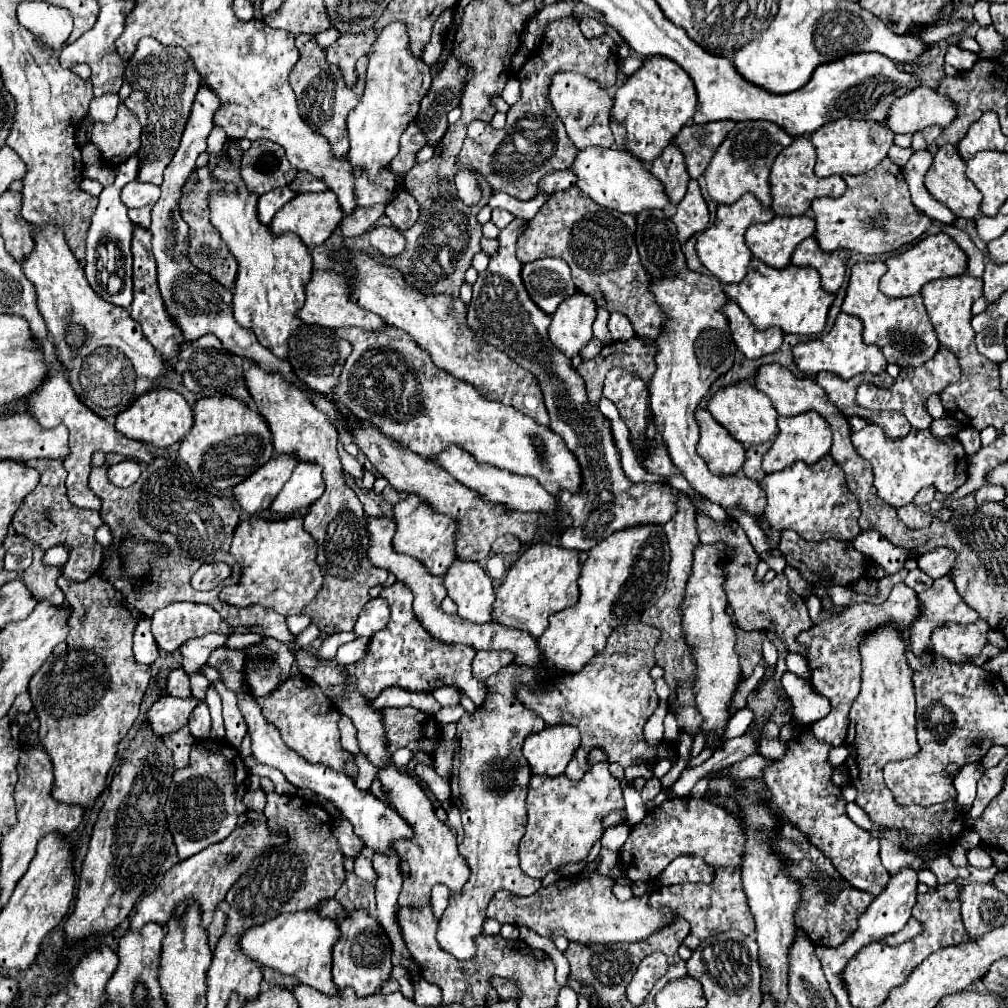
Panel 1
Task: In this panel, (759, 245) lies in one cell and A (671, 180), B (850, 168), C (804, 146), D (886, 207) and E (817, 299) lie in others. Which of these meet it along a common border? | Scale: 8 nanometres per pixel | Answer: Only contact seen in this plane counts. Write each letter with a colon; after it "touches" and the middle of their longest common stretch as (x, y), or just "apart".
A: apart
B: apart
C: touches (789, 216)
D: touches (814, 227)
E: touches (768, 264)

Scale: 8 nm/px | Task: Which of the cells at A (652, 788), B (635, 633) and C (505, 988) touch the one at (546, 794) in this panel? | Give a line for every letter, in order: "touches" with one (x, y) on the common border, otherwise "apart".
A: apart
B: touches (573, 779)
C: apart

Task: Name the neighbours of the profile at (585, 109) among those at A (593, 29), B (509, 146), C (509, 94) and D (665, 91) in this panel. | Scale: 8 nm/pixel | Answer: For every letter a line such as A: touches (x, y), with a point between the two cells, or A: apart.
A: apart
B: touches (553, 105)
C: apart
D: touches (611, 107)

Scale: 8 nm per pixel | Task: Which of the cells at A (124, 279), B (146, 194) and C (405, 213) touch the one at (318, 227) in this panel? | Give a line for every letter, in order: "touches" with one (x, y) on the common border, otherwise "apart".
A: apart
B: apart
C: apart

